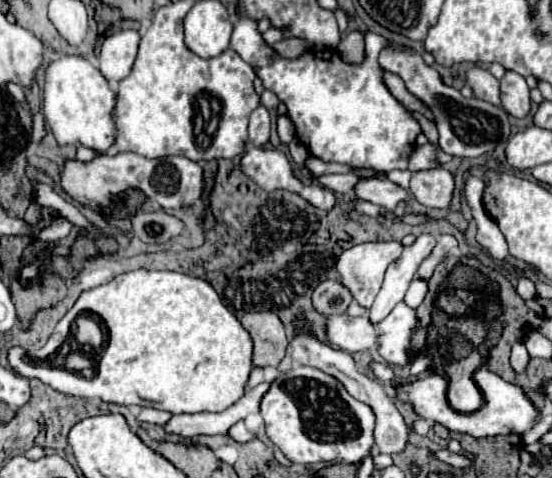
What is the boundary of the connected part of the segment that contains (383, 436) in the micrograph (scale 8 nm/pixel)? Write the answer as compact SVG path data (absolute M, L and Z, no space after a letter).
M298 316L298 320L294 320L294 338L290 342L290 348L292 348L292 356L300 362L300 364L306 364L306 366L314 366L330 376L334 376L336 380L340 380L344 384L344 388L360 402L368 404L376 416L376 428L374 428L374 438L376 438L376 446L380 448L382 454L398 454L398 452L404 452L406 448L406 442L408 442L408 426L404 422L404 418L400 416L398 408L394 406L392 398L384 392L384 388L376 382L376 380L370 380L366 374L362 374L358 368L356 368L356 362L352 358L350 352L344 352L344 350L334 350L332 346L328 346L326 342L318 340L312 332L310 332L310 324L306 324L306 320L302 320L302 316Z

